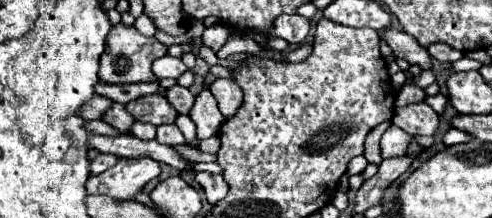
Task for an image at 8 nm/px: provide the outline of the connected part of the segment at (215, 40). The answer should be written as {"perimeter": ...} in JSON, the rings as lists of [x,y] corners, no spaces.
{"perimeter":[[[223,24],[209,26],[209,28],[203,32],[203,44],[209,46],[209,48],[213,48],[213,50],[217,52],[217,50],[223,48],[223,44],[225,44],[227,38],[229,38],[229,34],[231,34],[231,32],[223,30]]]}

